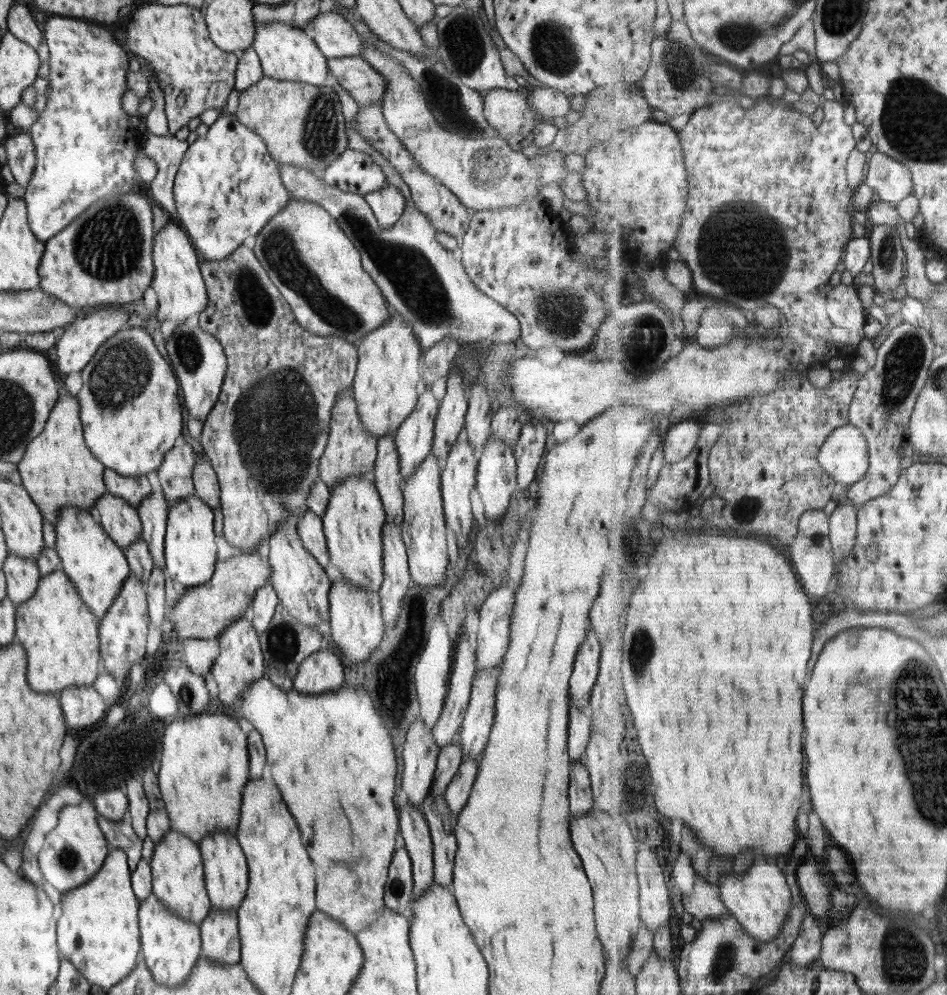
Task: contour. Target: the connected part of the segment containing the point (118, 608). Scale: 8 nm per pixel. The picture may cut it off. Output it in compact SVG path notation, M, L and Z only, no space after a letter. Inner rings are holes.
M132 574L124 582L120 593L113 600L112 606L99 619L99 642L101 670L112 674L118 681L126 676L130 666L145 664L146 641L148 640L148 596L146 582L137 580Z

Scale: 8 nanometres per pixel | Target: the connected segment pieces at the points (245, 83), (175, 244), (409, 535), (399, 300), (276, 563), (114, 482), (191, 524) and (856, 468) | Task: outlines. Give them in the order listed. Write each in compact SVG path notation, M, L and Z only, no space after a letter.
M250 46L246 51L239 54L239 64L235 73L235 89L228 98L228 106L230 108L239 106L238 96L240 96L240 93L257 84L263 77L259 57L254 48Z
M168 214L168 222L155 233L153 244L154 274L152 288L158 297L157 316L159 322L175 321L182 324L192 316L199 315L208 306L207 288L194 246L183 228Z
M428 454L411 478L406 478L402 492L404 502L401 538L405 543L411 583L420 588L440 586L446 578L450 563L445 538L447 529L441 494L440 460L436 454Z
M330 70L324 85L332 87L339 97L349 149L372 156L386 174L388 184L397 188L406 198L404 212L400 220L390 228L380 228L371 206L364 200L364 195L344 192L322 180L319 173L295 165L279 165L283 186L293 198L316 202L338 221L340 228L360 251L364 270L380 287L392 312L400 314L401 318L412 326L412 332L416 334L423 350L448 338L468 343L478 343L480 340L494 343L519 342L521 331L517 316L491 299L470 280L458 253L450 252L436 240L438 231L414 205L410 189L400 173L368 140L352 128L352 120L360 110L358 103L348 90L342 88Z
M294 521L279 522L278 527L283 529L276 530L270 538L268 560L271 566L271 586L278 595L282 607L286 608L298 622L315 628L329 618L329 593L333 579L331 574L302 547Z
M110 468L104 471L104 484L107 492L124 499L134 508L138 508L140 502L152 492L146 475L122 476Z
M192 494L178 500L167 514L167 528L164 539L165 568L167 576L180 592L205 584L212 579L217 563L217 545L213 532L214 512L200 496Z
M851 422L834 431L819 459L838 481L851 486L870 472L870 439L864 429Z

